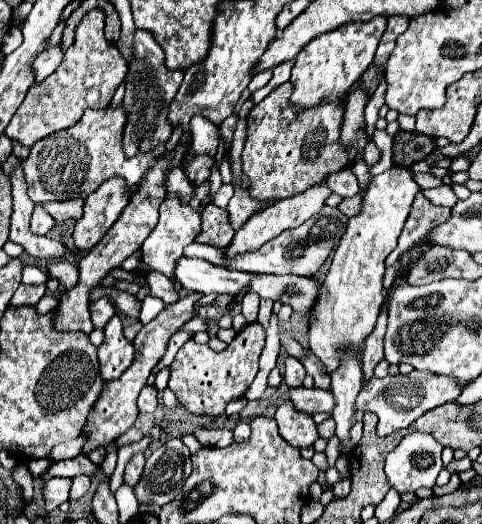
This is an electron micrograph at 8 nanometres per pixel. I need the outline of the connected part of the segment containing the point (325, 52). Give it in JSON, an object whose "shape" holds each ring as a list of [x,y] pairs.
{"shape":[[[376,17],[376,21],[348,23],[340,29],[328,31],[312,39],[296,57],[296,65],[290,77],[290,83],[294,85],[290,103],[300,109],[310,109],[332,101],[342,101],[352,89],[352,85],[362,77],[362,73],[374,61],[374,53],[384,29],[386,29],[386,17]]]}

